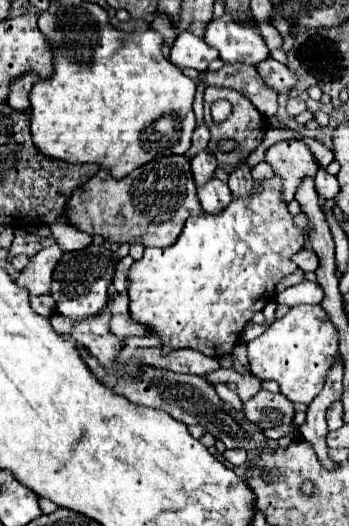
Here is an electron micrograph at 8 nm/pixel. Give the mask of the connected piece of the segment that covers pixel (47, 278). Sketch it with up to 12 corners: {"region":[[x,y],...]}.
{"region":[[58,245],[42,249],[18,277],[30,295],[50,293]]}

